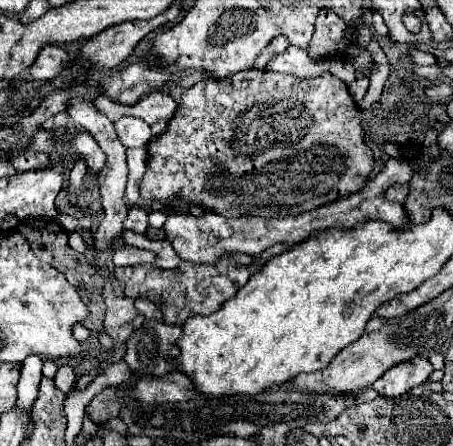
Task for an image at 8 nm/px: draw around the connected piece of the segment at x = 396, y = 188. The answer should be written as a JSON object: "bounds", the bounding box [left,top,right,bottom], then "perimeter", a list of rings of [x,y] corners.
{"bounds":[386,184,408,204],"perimeter":[[[394,184],[388,189],[388,192],[386,192],[386,198],[388,198],[388,200],[400,202],[400,204],[404,202],[406,196],[408,196],[408,186],[406,186],[406,184],[404,184],[404,186],[402,186],[402,184]]]}

